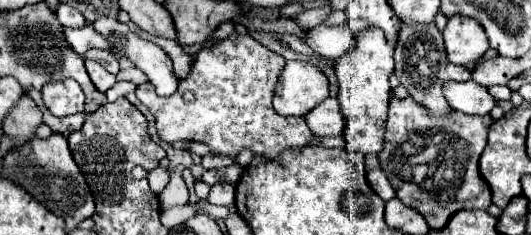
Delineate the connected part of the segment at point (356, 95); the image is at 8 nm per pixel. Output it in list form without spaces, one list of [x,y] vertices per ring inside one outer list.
[[[369,26],[359,32],[351,50],[335,60],[335,72],[339,78],[339,106],[345,116],[343,137],[345,149],[361,154],[379,154],[383,148],[387,104],[391,98],[389,78],[393,74],[393,46],[385,40],[383,30]]]

